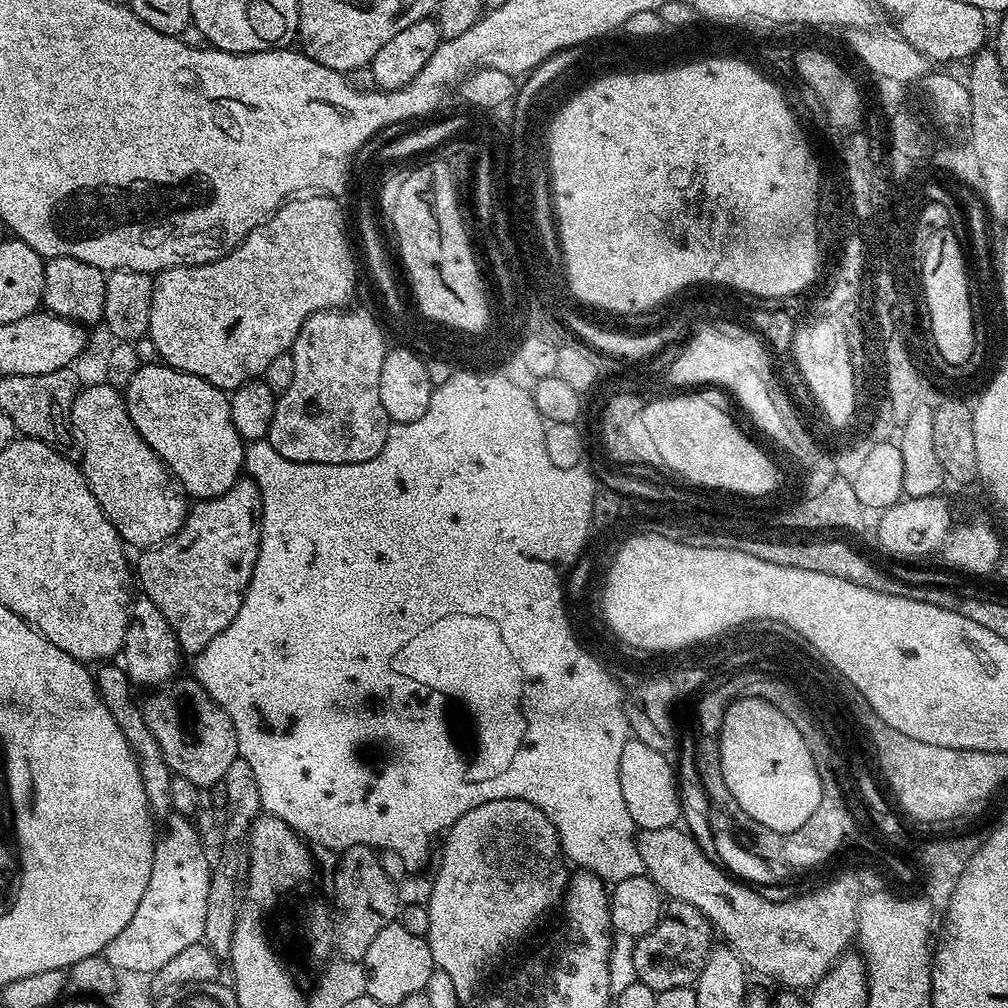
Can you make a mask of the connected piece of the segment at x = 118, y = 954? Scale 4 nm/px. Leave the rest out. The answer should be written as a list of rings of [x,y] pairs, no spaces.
[[[197,825],[189,828],[176,828],[176,836],[170,836],[170,829],[165,827],[162,835],[156,840],[156,849],[152,852],[152,873],[146,882],[146,890],[142,890],[142,900],[134,910],[134,916],[122,929],[122,934],[105,946],[103,956],[110,966],[121,972],[154,973],[170,958],[175,958],[186,946],[201,943],[204,939],[204,919],[206,918],[206,902],[204,899],[204,864],[200,864],[200,856],[196,856],[201,844],[201,833]]]

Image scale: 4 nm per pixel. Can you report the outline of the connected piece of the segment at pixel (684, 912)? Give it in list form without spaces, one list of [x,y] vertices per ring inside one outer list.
[[[672,900],[663,909],[660,921],[633,945],[633,962],[636,979],[653,989],[655,993],[671,988],[686,988],[695,985],[708,953],[714,947],[714,929],[707,916],[681,900]]]

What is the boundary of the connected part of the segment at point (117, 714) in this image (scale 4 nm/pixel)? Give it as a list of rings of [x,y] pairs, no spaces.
[[[104,662],[95,669],[94,679],[96,689],[100,691],[100,697],[106,706],[106,710],[110,710],[110,714],[114,714],[114,722],[118,722],[118,730],[122,730],[122,734],[138,762],[138,770],[142,774],[142,782],[144,783],[149,805],[153,809],[167,809],[170,805],[172,771],[168,769],[168,763],[162,754],[162,746],[158,746],[158,738],[154,738],[150,726],[146,726],[146,718],[141,705],[138,700],[136,704],[135,698],[132,697],[131,690],[133,691],[133,689],[130,687],[127,674],[124,673],[124,669],[119,663]]]

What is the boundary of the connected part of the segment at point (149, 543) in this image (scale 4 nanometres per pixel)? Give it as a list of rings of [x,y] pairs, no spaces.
[[[99,383],[81,387],[72,403],[71,427],[80,435],[79,459],[86,482],[125,545],[147,550],[165,544],[187,520],[189,501],[156,451],[138,434],[121,389]]]

